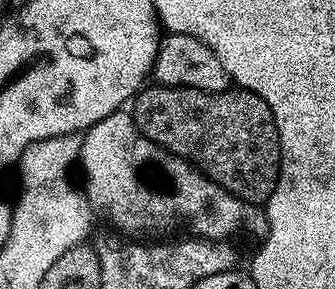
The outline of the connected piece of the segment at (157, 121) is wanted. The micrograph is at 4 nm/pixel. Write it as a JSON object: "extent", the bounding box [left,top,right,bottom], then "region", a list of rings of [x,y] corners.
{"extent":[131,85,281,205],"region":[[[149,85],[132,100],[131,114],[143,137],[192,163],[245,203],[261,205],[271,197],[281,168],[281,142],[267,101],[255,92],[206,93],[194,87]]]}

